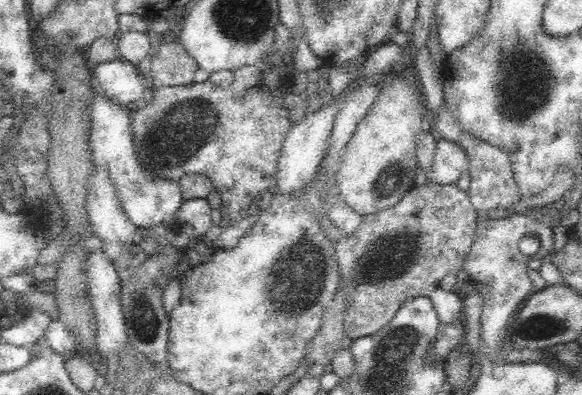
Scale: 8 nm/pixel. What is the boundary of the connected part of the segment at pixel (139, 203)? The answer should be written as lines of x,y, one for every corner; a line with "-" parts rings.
96,93
91,104
90,123
91,134
89,147
91,147
93,164
101,164
109,167
109,177
115,183
121,206
125,209
125,214
132,220
132,223
139,228
153,228
159,224
167,224
169,220
173,220
173,216
179,212
181,204
184,201
181,188
178,182
166,180
152,176
137,160
132,141
132,124
129,118
130,110
121,106
117,102
113,102
105,98
101,94

